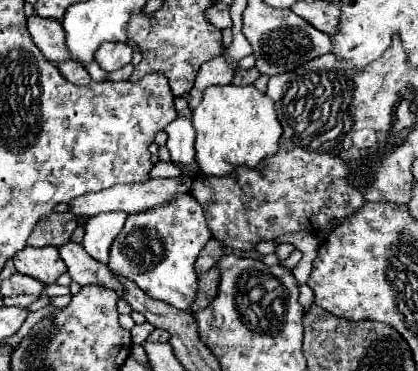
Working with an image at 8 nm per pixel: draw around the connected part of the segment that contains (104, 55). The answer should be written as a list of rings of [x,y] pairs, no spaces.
[[[106,42],[96,50],[96,62],[106,70],[114,72],[132,60],[132,48],[122,42]]]

